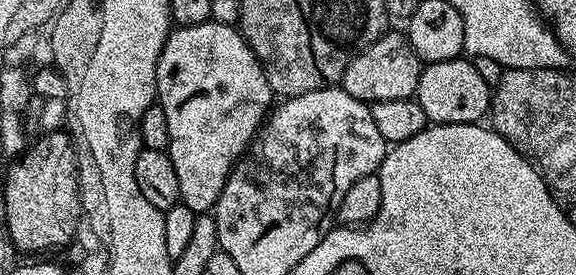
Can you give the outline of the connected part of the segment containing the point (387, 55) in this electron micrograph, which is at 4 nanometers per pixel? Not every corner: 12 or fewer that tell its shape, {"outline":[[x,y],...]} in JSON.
{"outline":[[386,31],[360,49],[340,87],[372,106],[416,97],[423,62]]}

